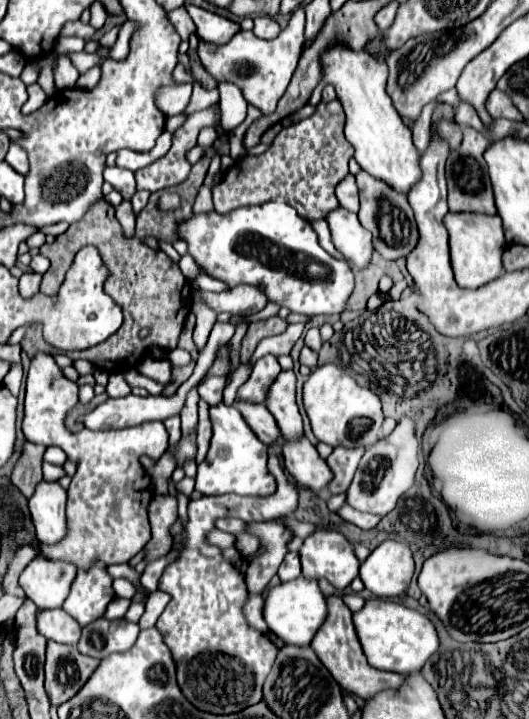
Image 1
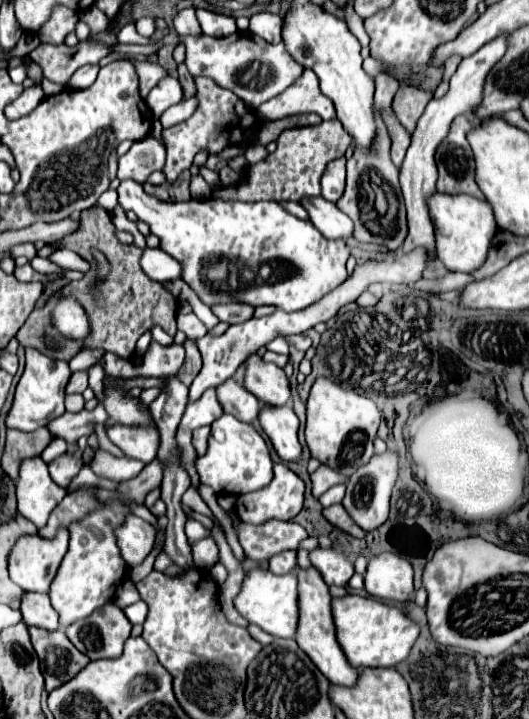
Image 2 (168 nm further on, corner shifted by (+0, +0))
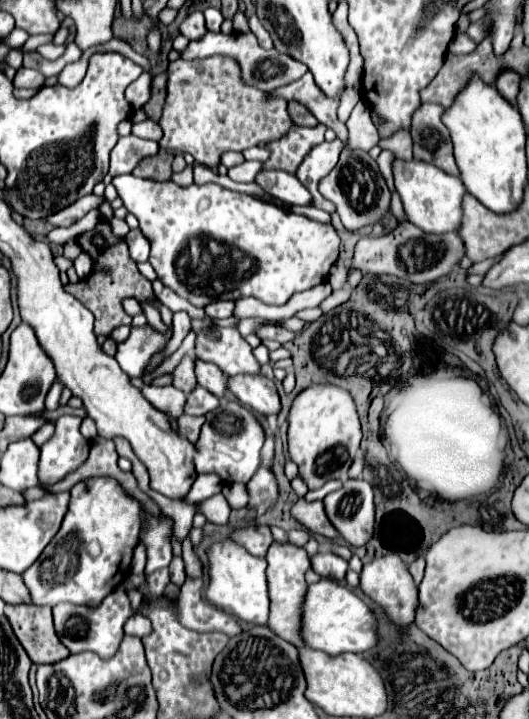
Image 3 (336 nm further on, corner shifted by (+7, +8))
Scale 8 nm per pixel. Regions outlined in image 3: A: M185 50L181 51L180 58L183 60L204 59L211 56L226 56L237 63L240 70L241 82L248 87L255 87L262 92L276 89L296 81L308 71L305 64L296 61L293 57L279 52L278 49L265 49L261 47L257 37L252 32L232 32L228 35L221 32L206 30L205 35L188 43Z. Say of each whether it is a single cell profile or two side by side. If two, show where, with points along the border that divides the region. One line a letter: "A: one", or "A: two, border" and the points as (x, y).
A: one

